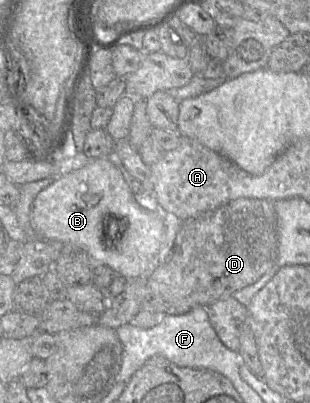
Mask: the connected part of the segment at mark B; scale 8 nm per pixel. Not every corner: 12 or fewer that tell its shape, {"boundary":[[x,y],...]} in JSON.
{"boundary":[[96,158],[42,189],[31,223],[94,268],[147,278],[167,228]]}

